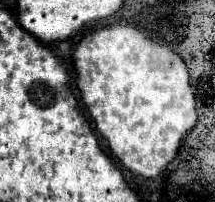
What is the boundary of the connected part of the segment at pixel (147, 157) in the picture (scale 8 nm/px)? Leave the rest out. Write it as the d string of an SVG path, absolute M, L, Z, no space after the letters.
M113 23L113 25L107 25L107 27L101 27L101 29L95 29L91 33L87 33L75 47L73 51L73 67L77 71L77 87L81 91L81 103L87 107L93 123L95 123L95 129L109 141L109 149L111 153L123 163L123 167L127 167L129 171L145 177L145 179L159 179L163 175L163 171L167 169L167 165L177 157L187 133L197 125L197 109L195 109L195 93L193 93L193 87L189 83L189 73L187 73L187 65L185 61L167 45L159 45L155 41L151 41L147 35L143 35L139 29L131 27L129 23Z

